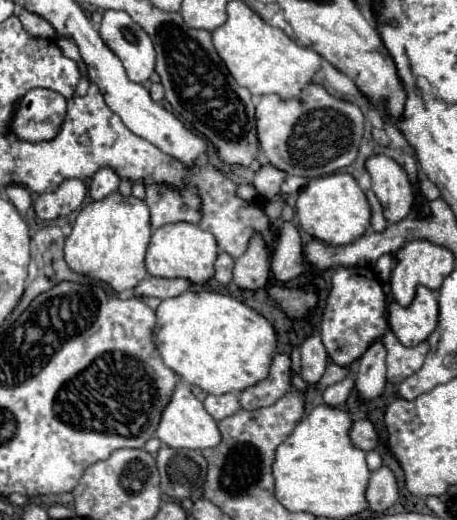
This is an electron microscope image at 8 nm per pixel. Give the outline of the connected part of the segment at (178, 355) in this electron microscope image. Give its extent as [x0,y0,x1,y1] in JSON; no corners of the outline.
[154,290,278,396]

